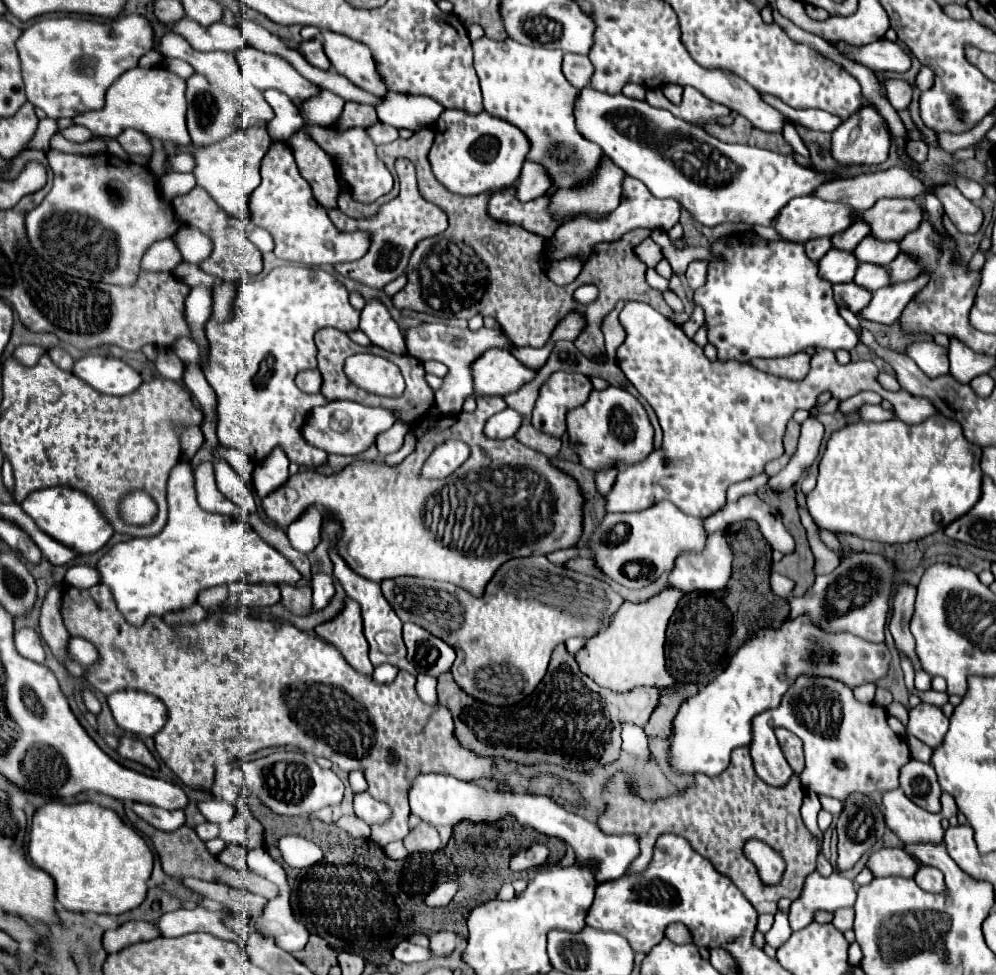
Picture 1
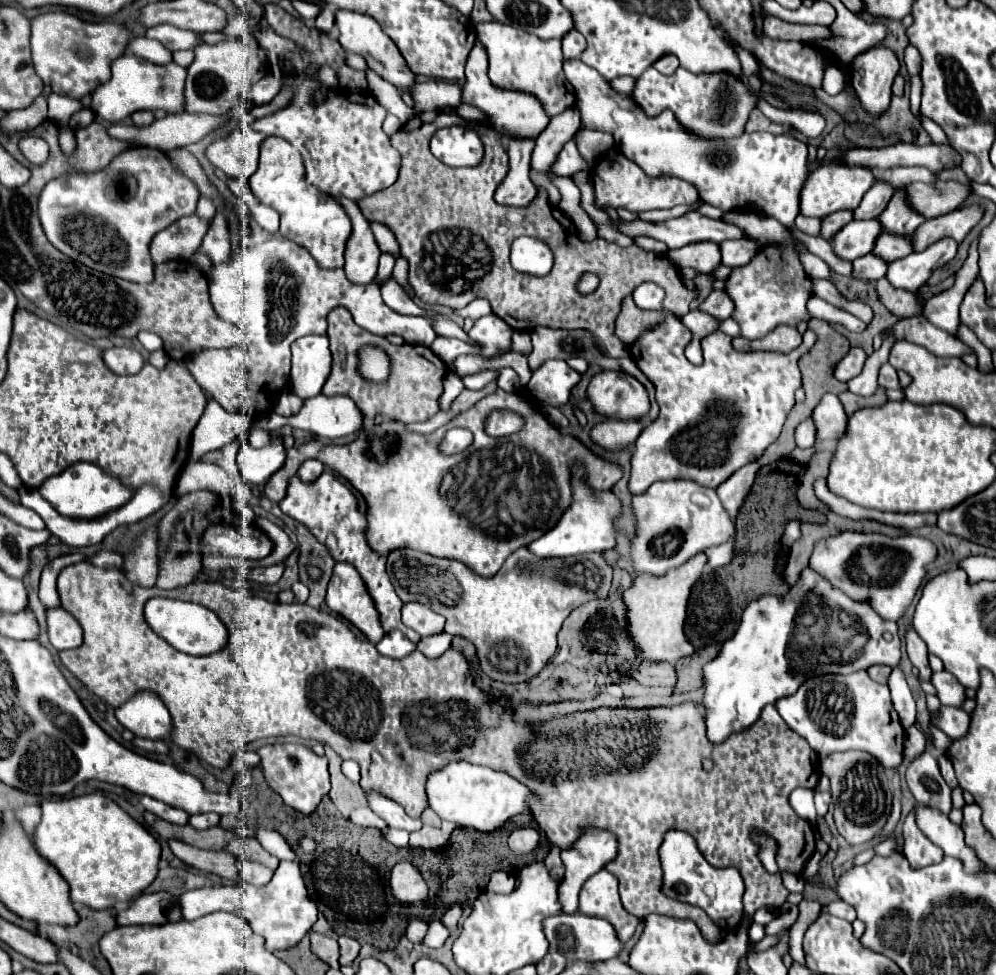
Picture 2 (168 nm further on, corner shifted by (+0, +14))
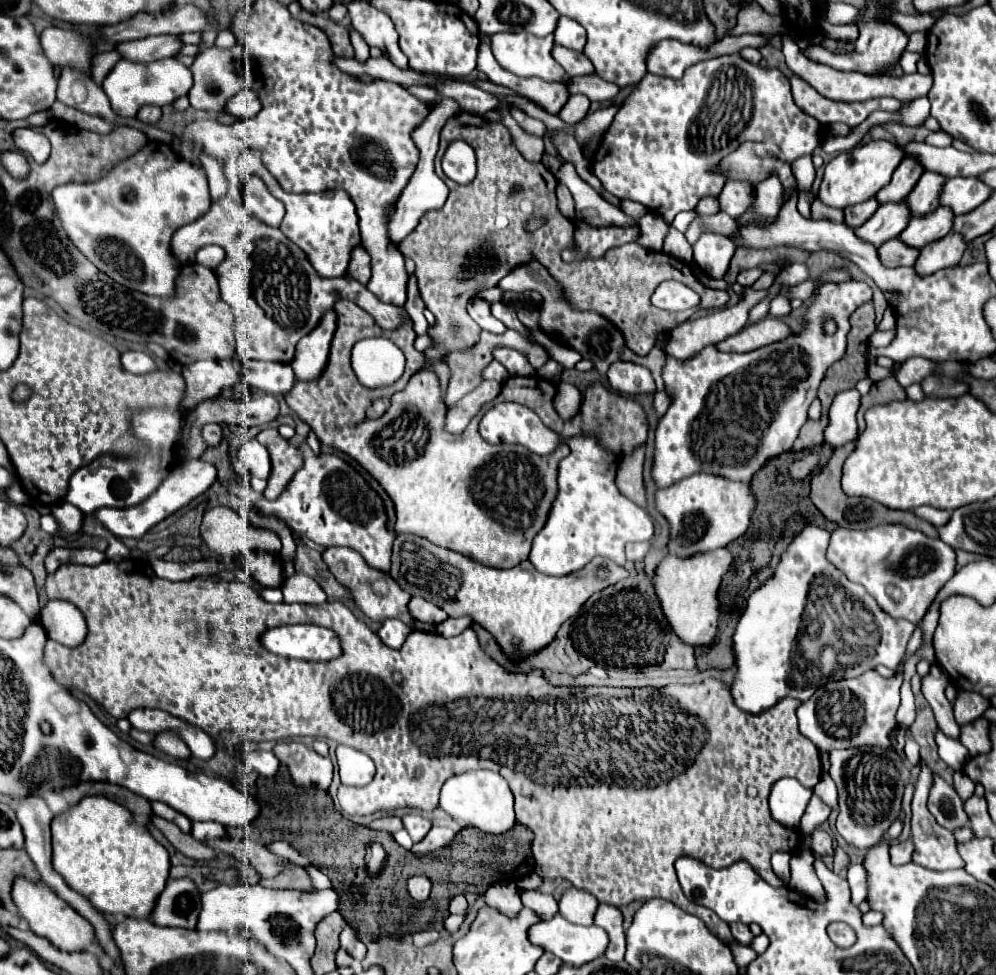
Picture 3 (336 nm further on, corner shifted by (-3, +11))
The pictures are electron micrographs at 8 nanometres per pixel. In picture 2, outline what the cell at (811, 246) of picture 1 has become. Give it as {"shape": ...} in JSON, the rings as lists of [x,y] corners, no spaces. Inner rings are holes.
{"shape":[[[841,210],[841,212],[833,212],[829,216],[823,218],[823,228],[821,228],[821,236],[823,238],[831,238],[835,236],[845,224],[849,224],[853,220],[853,210]]]}

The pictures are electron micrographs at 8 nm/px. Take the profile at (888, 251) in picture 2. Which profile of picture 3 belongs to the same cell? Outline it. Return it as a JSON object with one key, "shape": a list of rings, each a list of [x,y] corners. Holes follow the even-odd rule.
{"shape":[[[938,207],[928,217],[912,217],[908,227],[898,235],[898,239],[912,249],[922,249],[924,245],[948,235],[952,229],[952,219],[954,213],[950,209]]]}

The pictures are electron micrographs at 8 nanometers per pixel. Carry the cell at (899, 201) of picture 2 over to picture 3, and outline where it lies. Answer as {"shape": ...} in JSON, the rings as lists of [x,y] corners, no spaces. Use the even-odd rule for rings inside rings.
{"shape":[[[926,171],[922,173],[916,187],[904,199],[912,217],[924,217],[938,209],[938,193],[940,193],[940,183],[944,183],[944,179],[946,177],[940,177],[936,173],[926,173]]]}

